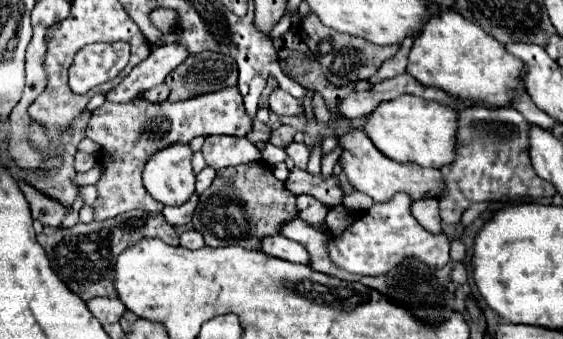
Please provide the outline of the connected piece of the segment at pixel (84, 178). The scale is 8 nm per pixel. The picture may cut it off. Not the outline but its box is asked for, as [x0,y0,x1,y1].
[75,162,103,186]

